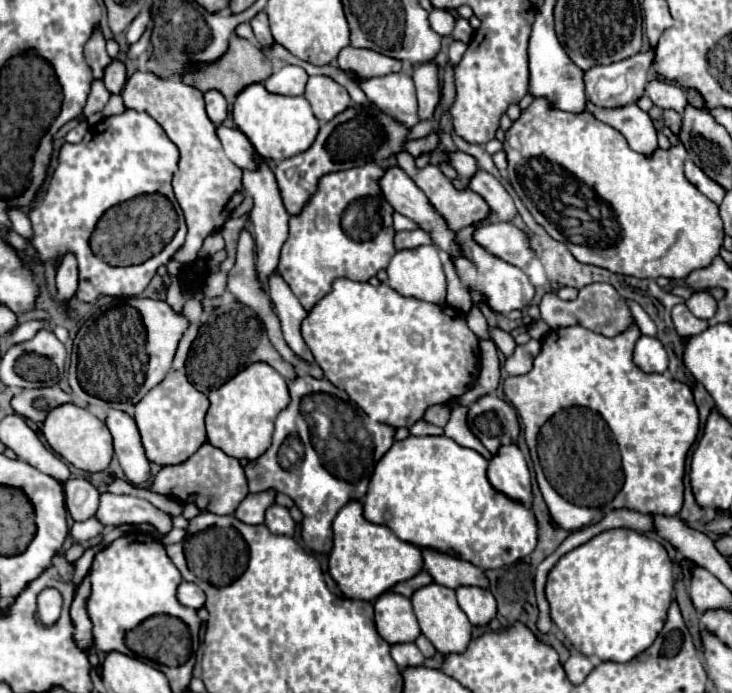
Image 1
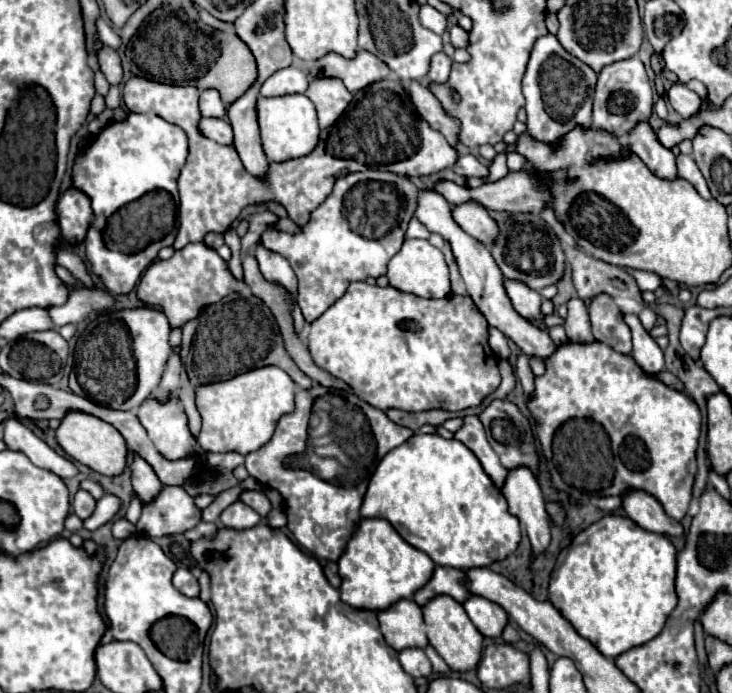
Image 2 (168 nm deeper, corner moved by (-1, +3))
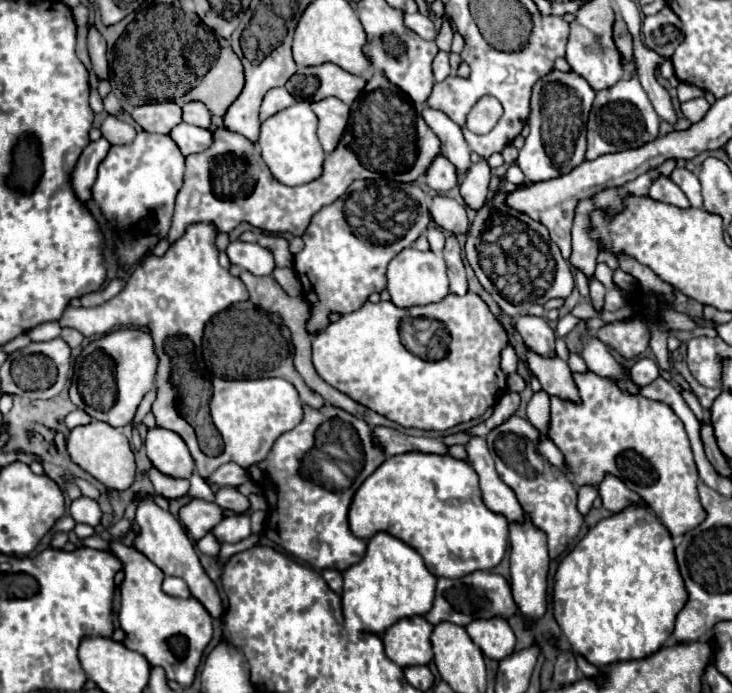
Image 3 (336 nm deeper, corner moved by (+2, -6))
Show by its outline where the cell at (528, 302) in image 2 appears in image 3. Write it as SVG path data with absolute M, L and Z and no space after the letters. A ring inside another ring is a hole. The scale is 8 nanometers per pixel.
M521 314L515 318L515 322L517 322L517 330L519 330L525 346L531 352L535 352L543 358L555 356L555 332L551 330L551 326L545 318Z

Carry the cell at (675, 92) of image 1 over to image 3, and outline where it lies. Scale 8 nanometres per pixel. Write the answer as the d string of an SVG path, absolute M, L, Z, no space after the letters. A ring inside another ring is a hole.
M695 98L695 100L683 102L683 104L681 104L681 110L683 110L683 114L695 124L695 122L699 122L699 120L707 114L709 102L707 102L705 98Z

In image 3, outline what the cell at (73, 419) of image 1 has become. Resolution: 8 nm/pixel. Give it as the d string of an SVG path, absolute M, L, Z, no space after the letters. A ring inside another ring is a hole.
M91 422L87 426L77 426L67 438L67 452L75 464L79 464L93 478L103 482L109 490L127 490L137 476L135 454L129 446L125 434L105 422Z

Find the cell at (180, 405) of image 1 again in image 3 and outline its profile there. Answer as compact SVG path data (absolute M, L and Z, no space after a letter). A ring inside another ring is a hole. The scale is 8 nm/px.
M151 428L145 438L147 456L161 474L171 478L191 478L195 470L195 462L175 432L163 430L163 428Z

